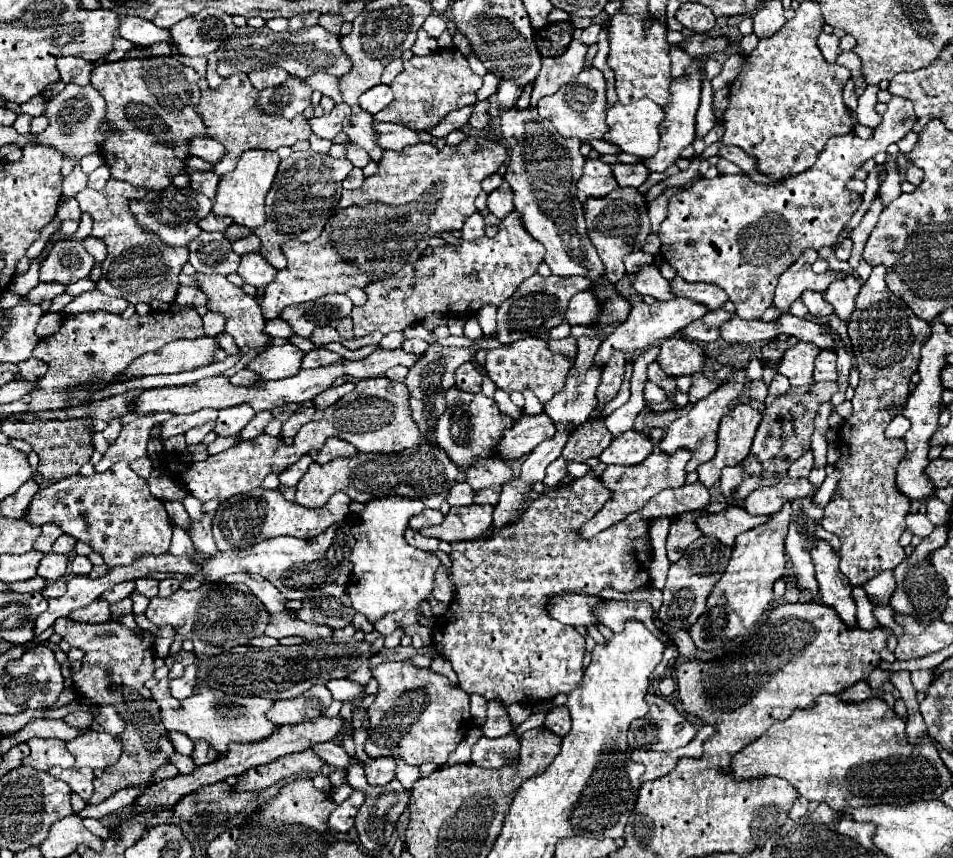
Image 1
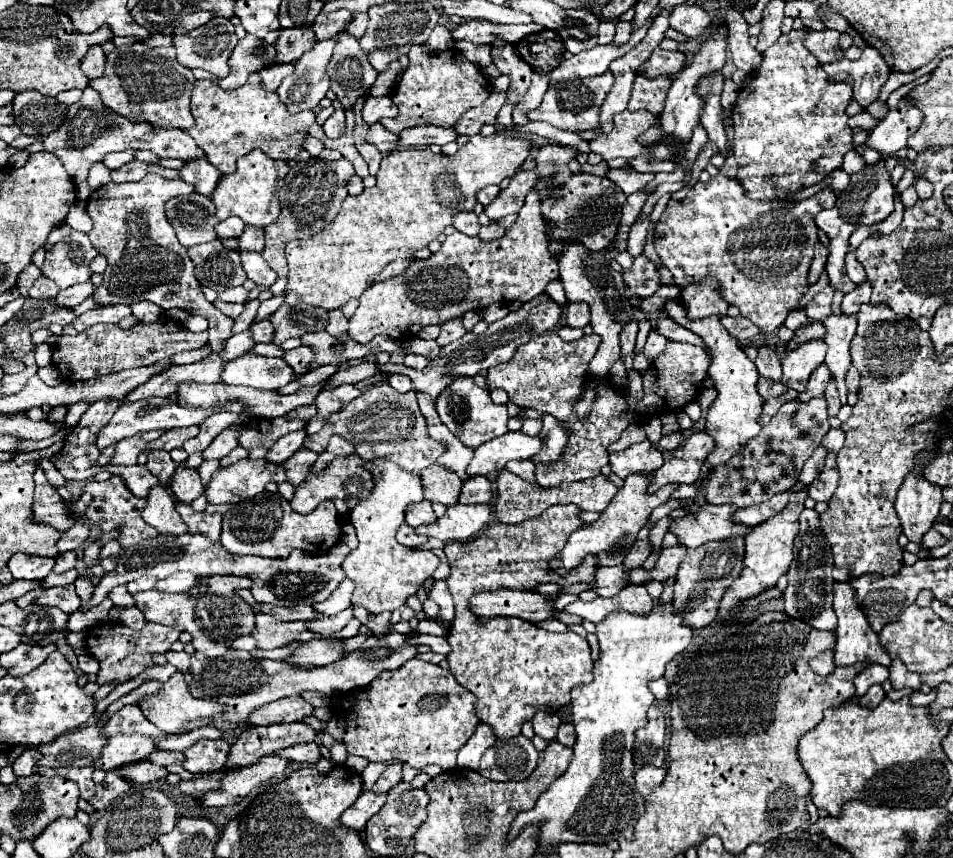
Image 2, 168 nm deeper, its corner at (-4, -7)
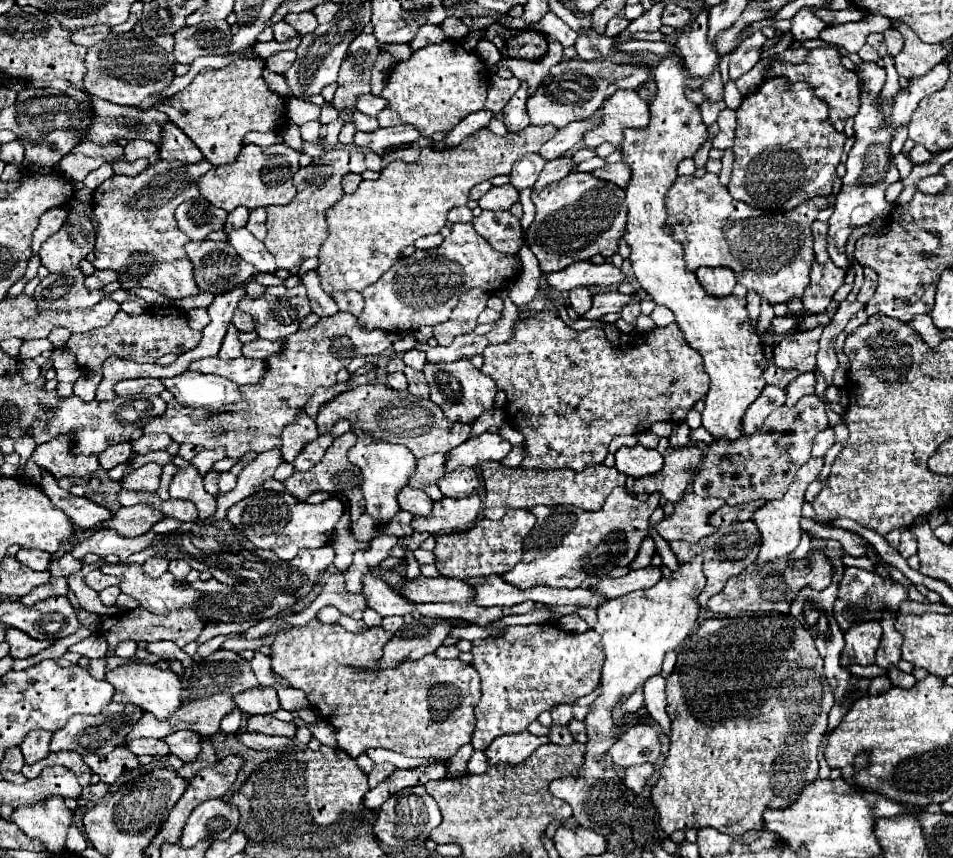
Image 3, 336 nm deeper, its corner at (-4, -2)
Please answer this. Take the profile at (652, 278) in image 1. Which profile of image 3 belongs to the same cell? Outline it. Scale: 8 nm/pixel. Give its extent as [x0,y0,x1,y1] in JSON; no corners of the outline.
[547,262,627,290]

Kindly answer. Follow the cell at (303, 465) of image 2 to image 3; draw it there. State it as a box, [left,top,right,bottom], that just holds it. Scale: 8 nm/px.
[281,412,319,462]

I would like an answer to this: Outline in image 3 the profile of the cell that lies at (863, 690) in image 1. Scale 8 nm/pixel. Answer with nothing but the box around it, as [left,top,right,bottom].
[867,676,891,696]

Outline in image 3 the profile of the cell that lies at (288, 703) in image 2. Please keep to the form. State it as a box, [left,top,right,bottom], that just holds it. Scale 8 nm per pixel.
[235,686,281,716]

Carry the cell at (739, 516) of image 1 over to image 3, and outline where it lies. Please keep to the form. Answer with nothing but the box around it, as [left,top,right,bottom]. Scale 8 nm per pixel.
[657,494,725,544]

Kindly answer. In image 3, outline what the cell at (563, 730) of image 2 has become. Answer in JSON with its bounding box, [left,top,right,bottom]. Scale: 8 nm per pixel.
[567,720,587,742]

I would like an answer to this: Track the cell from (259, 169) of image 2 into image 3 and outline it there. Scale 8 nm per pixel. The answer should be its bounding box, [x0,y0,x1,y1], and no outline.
[199,144,299,212]

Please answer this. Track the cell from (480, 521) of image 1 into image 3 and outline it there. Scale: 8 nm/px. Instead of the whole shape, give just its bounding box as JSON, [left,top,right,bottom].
[411,494,481,534]

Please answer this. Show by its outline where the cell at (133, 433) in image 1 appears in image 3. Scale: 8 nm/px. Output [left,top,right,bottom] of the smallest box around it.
[143,312,395,458]

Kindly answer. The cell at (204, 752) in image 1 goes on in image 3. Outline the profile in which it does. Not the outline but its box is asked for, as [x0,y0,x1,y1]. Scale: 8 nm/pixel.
[163,730,201,762]

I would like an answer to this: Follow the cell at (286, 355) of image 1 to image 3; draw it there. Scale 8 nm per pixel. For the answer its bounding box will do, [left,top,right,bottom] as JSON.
[189,356,267,386]

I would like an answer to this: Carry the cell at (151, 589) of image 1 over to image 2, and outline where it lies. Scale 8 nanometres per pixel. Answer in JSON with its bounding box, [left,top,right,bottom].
[157,573,195,595]

